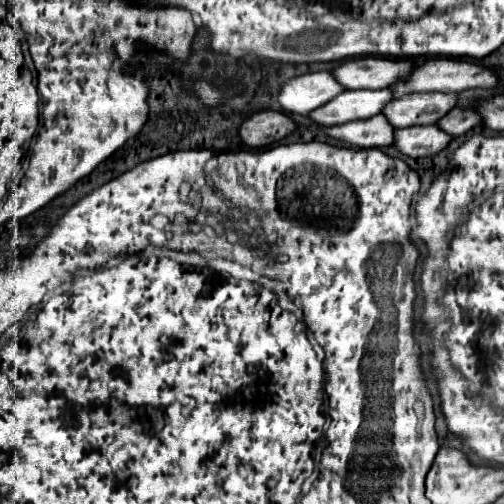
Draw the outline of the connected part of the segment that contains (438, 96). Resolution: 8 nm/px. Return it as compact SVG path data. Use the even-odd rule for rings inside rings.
M414 92L404 94L392 100L384 108L384 116L396 128L408 126L426 126L436 124L446 112L450 112L460 100L460 94L442 94L442 92Z

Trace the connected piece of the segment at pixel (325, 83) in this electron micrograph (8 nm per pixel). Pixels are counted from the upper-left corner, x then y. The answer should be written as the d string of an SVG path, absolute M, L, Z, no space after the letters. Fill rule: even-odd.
M312 72L288 80L278 100L286 112L308 116L314 108L328 104L328 100L334 100L344 90L332 72Z

